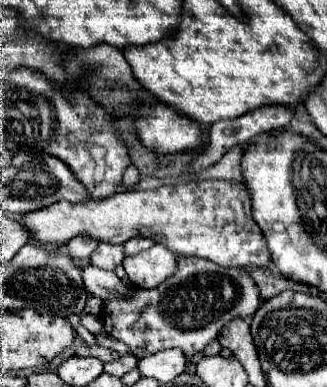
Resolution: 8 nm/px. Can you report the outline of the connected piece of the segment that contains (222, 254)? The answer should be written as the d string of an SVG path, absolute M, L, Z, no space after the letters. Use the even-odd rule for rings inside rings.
M187 181L153 191L121 191L107 199L83 203L59 201L21 215L21 225L29 231L35 245L47 249L63 247L73 237L91 237L113 245L121 245L133 237L147 237L165 245L175 255L203 257L221 267L267 267L271 263L265 239L261 251L261 229L251 217L249 193L237 181Z

